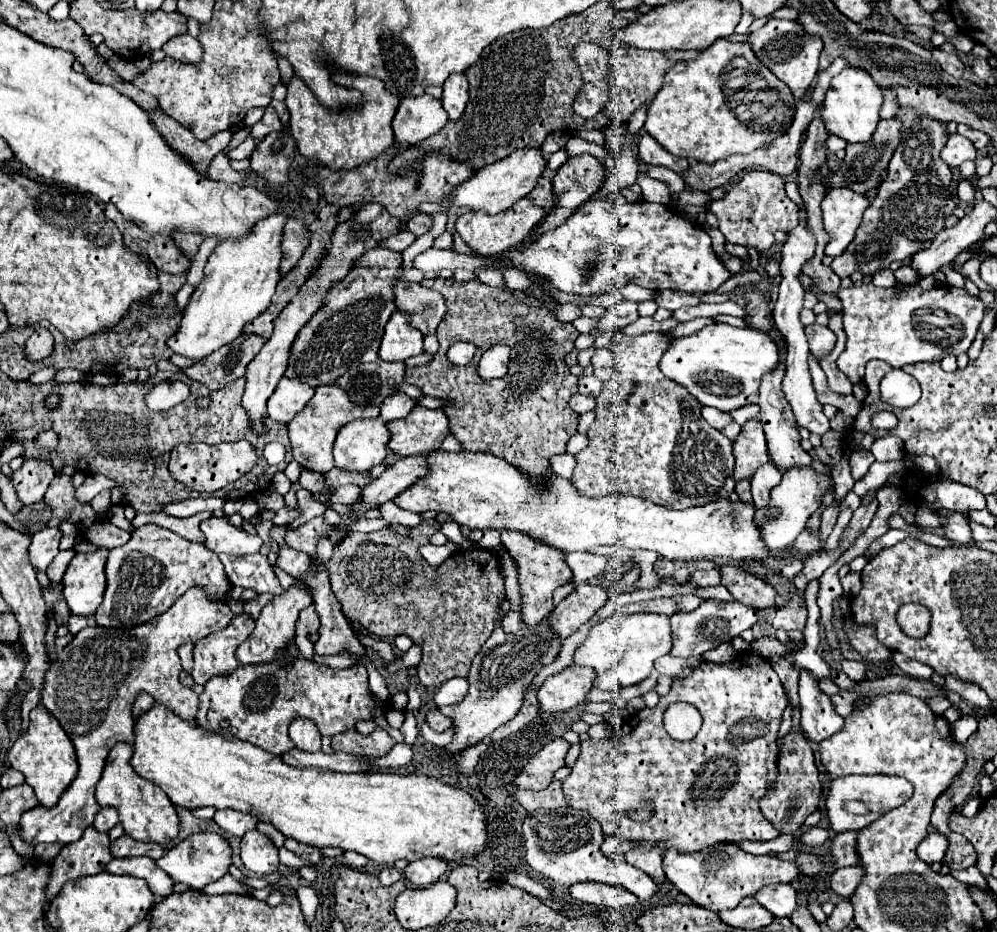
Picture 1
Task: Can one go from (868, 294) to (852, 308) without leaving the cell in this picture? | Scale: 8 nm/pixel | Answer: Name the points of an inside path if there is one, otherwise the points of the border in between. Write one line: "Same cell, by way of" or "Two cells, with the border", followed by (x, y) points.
Same cell, by way of (862, 301)

